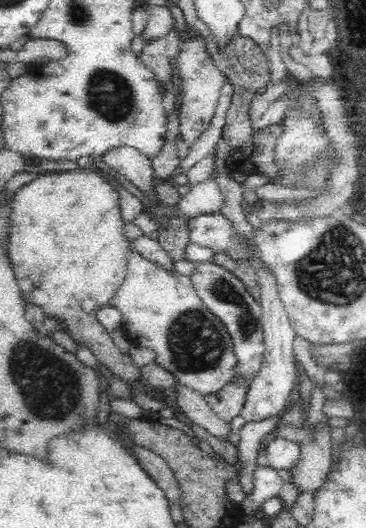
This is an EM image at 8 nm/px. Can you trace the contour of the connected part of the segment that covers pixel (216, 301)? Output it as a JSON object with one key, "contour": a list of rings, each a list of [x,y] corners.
{"contour":[[[213,259],[208,262],[195,262],[190,278],[197,295],[203,300],[203,304],[223,321],[225,328],[231,334],[233,349],[237,354],[237,367],[235,367],[235,377],[233,378],[241,376],[241,378],[253,379],[261,365],[264,350],[260,302],[247,291],[245,284],[229,271],[229,268],[217,264]]]}

